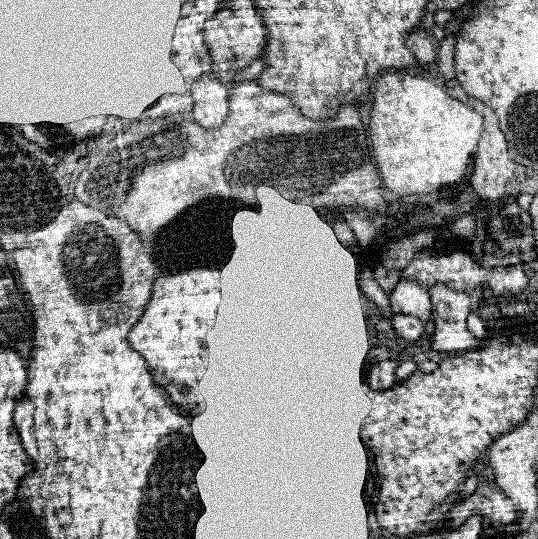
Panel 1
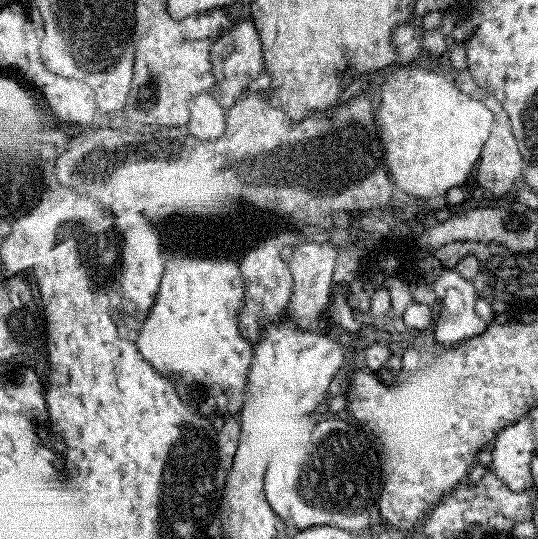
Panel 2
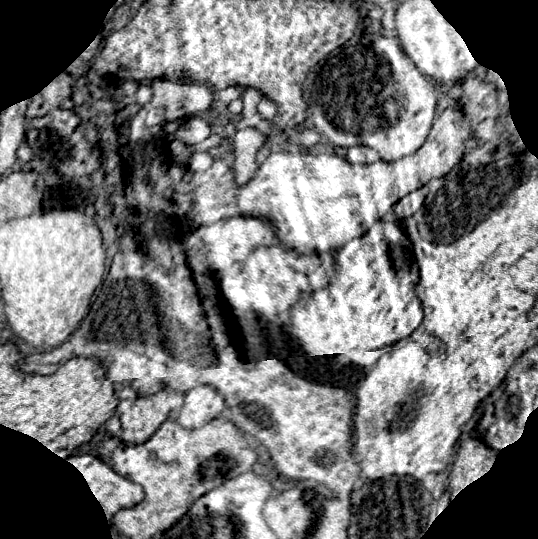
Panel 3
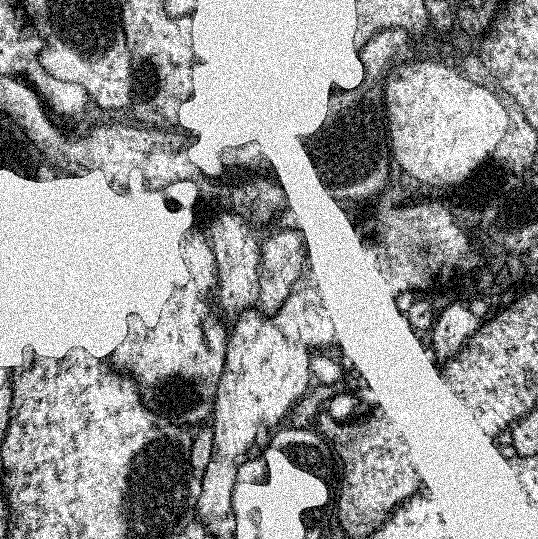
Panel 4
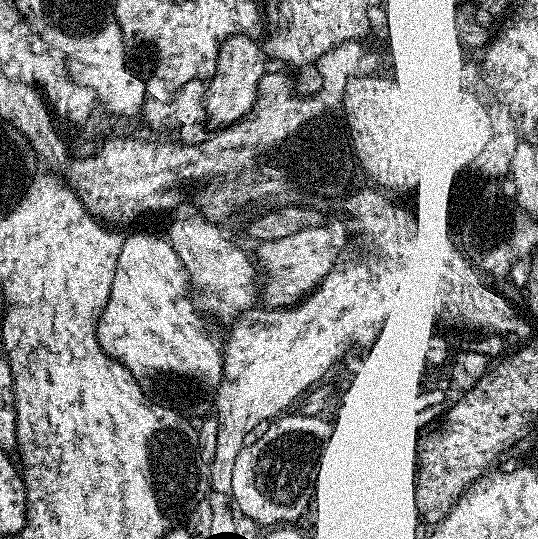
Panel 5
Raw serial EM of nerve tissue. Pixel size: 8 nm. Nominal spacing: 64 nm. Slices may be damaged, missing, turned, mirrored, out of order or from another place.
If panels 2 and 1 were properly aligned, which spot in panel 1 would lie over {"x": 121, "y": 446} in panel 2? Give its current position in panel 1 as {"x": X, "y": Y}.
{"x": 105, "y": 449}

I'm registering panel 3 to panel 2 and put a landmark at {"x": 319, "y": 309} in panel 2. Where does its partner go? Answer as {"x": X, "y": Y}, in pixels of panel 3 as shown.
{"x": 252, "y": 210}

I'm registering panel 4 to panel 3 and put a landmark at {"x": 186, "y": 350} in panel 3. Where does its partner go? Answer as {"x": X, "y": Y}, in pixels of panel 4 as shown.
{"x": 240, "y": 173}

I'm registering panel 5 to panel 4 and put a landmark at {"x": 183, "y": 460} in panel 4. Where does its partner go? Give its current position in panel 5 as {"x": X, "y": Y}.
{"x": 192, "y": 448}

